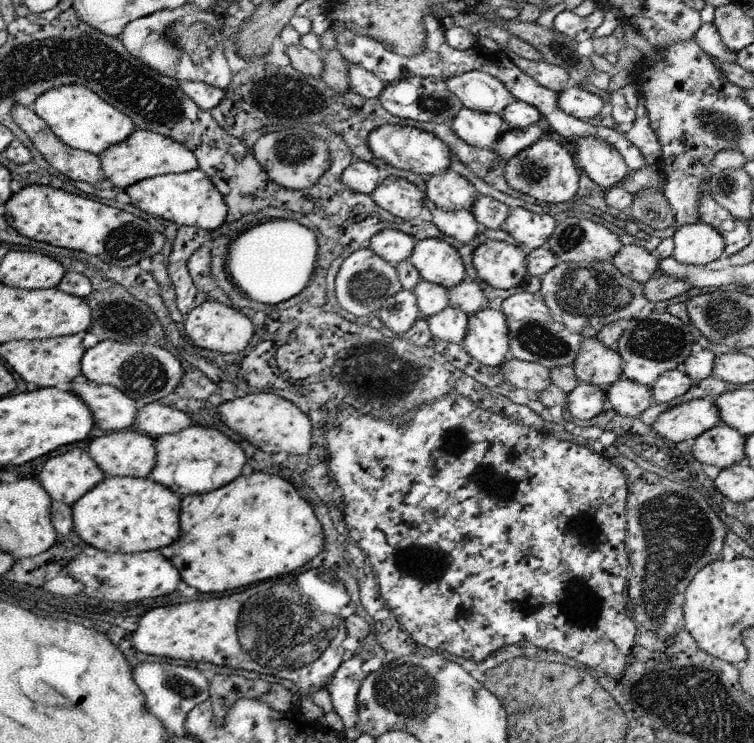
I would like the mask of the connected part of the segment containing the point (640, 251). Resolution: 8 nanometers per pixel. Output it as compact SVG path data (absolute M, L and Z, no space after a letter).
M622 245L610 261L623 275L640 284L661 275L659 260L641 246Z

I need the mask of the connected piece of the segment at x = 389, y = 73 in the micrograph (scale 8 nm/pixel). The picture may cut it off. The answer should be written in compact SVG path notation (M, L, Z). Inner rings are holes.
M424 15L422 22L424 22L424 30L426 30L426 44L424 52L418 56L403 57L397 55L396 53L392 53L382 43L379 43L378 40L374 40L374 38L370 38L370 36L356 34L356 32L352 32L352 30L348 30L348 28L344 28L340 34L335 34L337 42L335 48L343 54L343 57L348 62L363 66L366 70L372 71L380 80L383 80L385 84L401 81L410 77L430 77L431 79L446 80L450 77L465 73L466 71L487 72L489 75L500 80L508 89L508 92L511 92L518 101L524 101L526 104L535 106L541 112L543 119L542 124L548 131L556 131L558 134L564 136L564 138L570 138L570 136L572 136L572 138L578 138L592 133L594 136L600 137L608 144L614 146L618 152L621 152L630 172L648 166L640 149L616 129L595 127L586 121L574 118L560 111L557 107L559 93L552 92L552 90L540 86L531 76L522 72L522 70L511 61L506 50L490 52L490 50L486 50L482 45L479 45L478 42L474 42L470 49L459 51L452 48L446 42L446 38L444 38L446 29L443 25L442 18L433 15Z

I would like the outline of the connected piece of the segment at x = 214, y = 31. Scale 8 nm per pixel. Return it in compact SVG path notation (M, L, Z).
M186 4L132 21L120 38L128 53L163 76L180 82L203 82L226 90L232 82L232 72L222 54L222 28L216 26L212 16L214 14L210 10L200 10L194 4Z

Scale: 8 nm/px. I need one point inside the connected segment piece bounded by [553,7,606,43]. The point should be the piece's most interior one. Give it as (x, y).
(567, 23)

